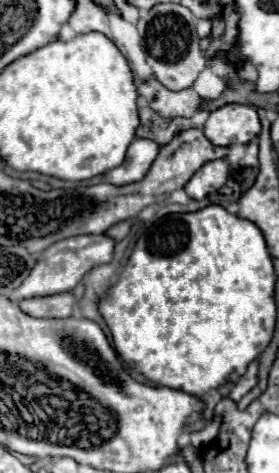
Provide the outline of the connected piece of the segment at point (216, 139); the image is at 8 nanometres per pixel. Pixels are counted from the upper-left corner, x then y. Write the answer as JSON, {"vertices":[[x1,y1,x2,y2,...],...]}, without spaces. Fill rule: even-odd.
{"vertices":[[224,105,210,113,204,135,214,143,228,147,232,143,248,145,254,137,258,137,262,125,258,113,252,105]]}

